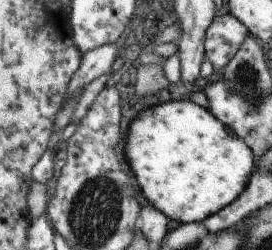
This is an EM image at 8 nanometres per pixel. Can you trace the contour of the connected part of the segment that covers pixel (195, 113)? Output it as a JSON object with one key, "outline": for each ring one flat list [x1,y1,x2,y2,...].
{"outline":[[170,100,138,112,130,123,124,152,135,172,139,189,155,209,161,210,172,225,201,222,226,208,246,188,253,173,255,155,232,129,223,125,207,108,191,100]]}

